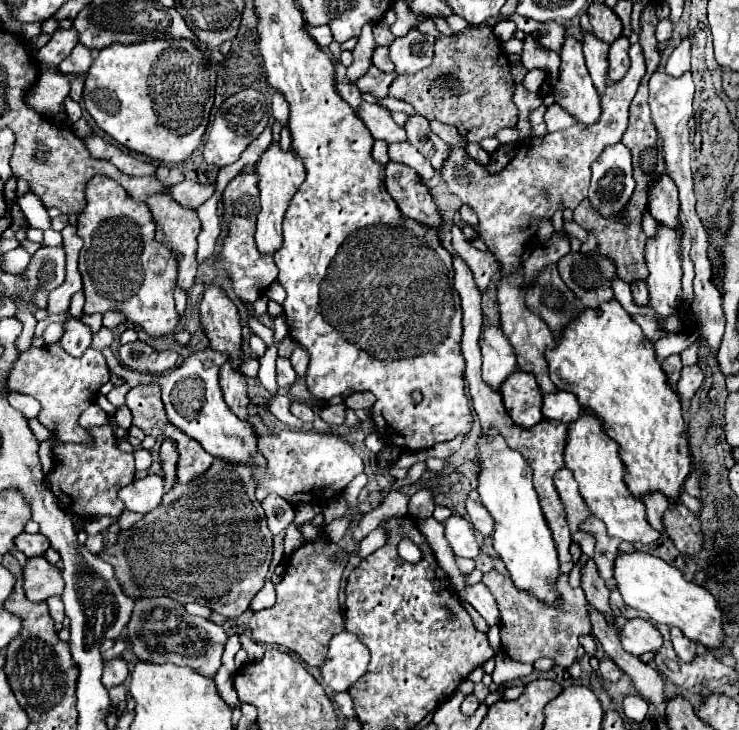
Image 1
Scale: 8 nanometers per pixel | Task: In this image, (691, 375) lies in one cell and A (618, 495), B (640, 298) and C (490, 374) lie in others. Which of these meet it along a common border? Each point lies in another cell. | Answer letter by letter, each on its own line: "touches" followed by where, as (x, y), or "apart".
A: apart
B: apart
C: apart

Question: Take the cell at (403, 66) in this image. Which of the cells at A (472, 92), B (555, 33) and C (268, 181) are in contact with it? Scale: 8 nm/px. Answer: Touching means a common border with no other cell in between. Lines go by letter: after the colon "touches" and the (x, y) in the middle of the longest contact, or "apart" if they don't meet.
A: touches (432, 55)
B: apart
C: apart

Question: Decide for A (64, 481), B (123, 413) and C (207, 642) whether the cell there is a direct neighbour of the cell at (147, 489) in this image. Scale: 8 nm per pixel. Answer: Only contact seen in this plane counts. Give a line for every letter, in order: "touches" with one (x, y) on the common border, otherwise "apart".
A: touches (119, 490)
B: apart
C: apart

